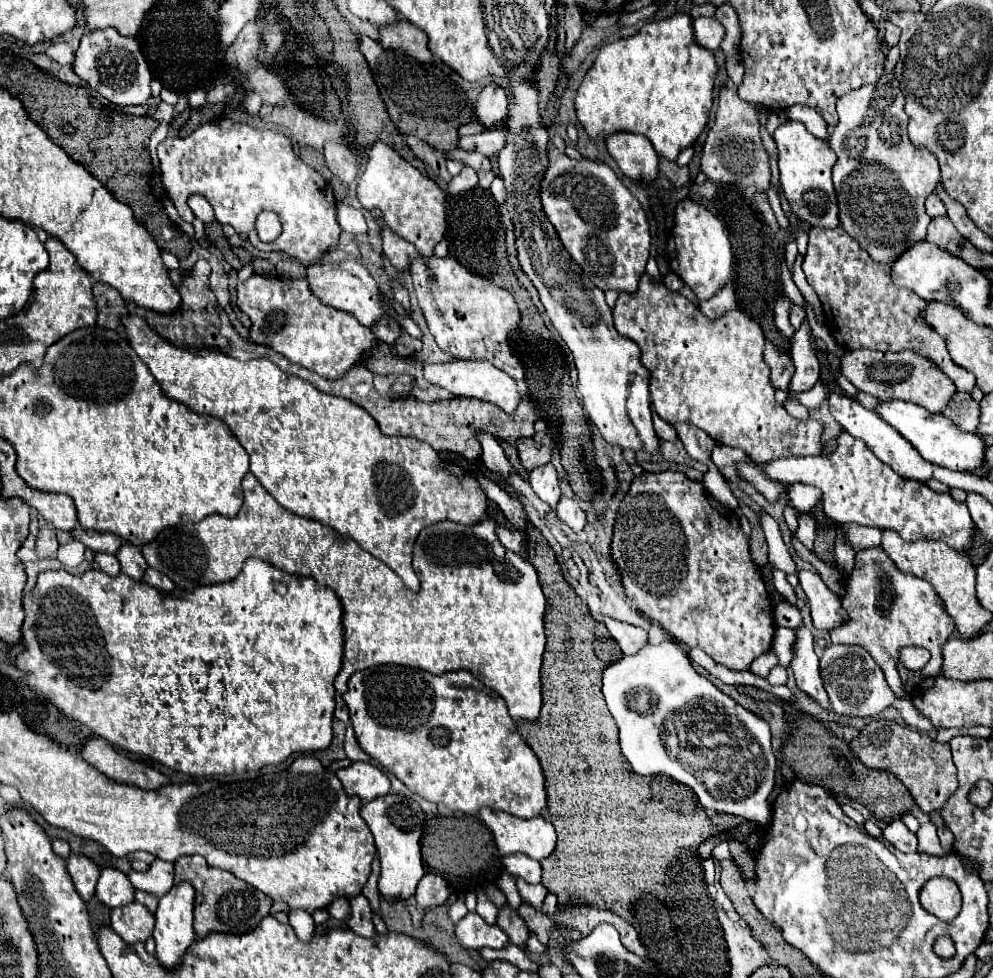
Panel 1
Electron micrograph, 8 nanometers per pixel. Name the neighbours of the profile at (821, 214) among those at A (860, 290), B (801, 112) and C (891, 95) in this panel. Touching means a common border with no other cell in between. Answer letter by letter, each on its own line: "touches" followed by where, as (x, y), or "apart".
A: touches (826, 227)
B: touches (808, 129)
C: touches (833, 184)

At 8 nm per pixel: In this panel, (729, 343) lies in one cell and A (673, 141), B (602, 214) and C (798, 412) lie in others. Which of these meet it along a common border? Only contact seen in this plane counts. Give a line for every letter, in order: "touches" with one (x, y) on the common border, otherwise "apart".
A: apart
B: touches (637, 288)
C: touches (792, 415)

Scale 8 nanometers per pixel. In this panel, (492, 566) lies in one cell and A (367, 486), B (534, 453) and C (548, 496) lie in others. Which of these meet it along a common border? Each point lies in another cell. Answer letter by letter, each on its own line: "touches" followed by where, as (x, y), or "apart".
A: touches (358, 543)
B: apart
C: apart

